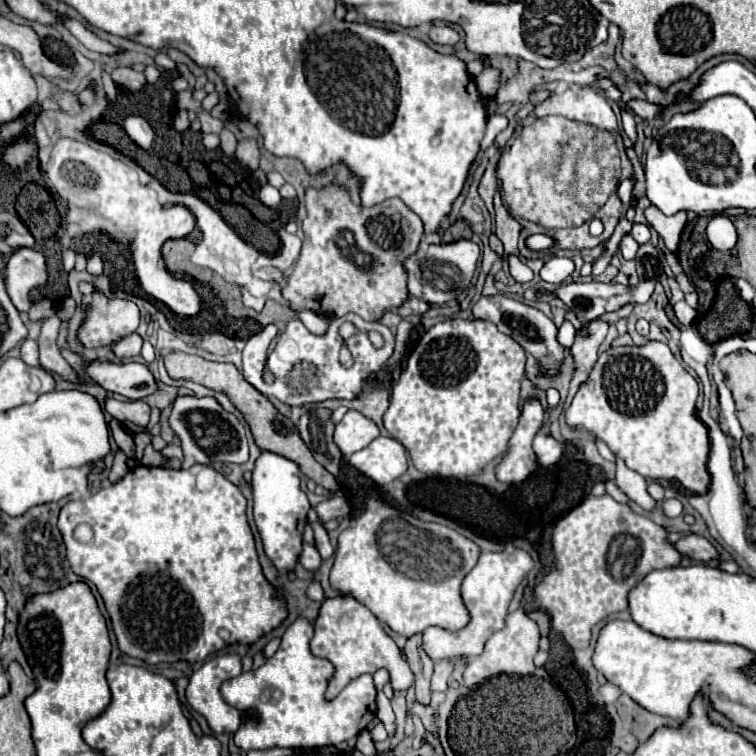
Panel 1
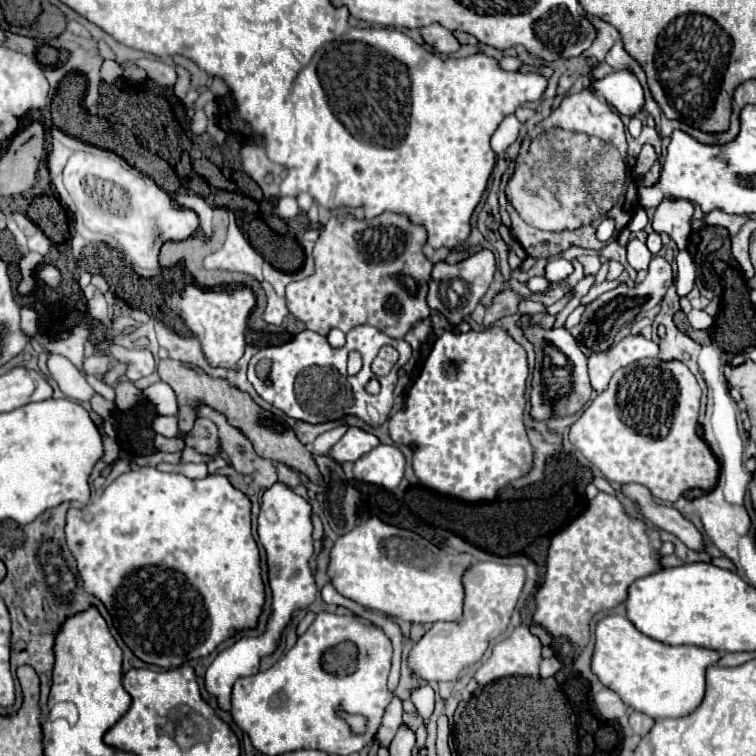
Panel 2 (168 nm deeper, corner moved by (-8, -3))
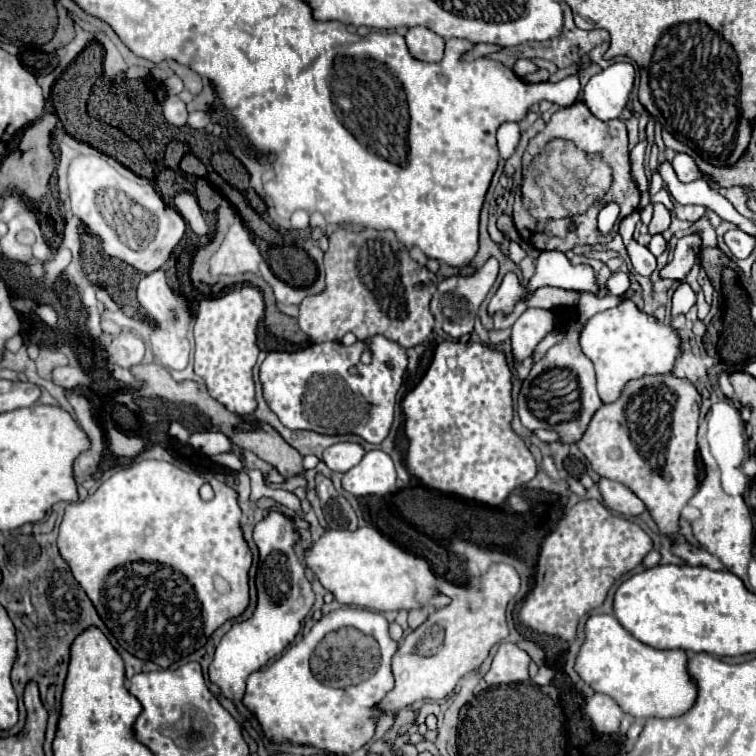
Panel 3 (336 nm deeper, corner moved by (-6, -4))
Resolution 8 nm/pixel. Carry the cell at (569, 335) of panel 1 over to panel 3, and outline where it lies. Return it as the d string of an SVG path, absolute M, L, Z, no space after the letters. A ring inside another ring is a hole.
M622 271L614 273L612 279L608 281L610 295L622 295L628 287L630 287L630 277L628 277L628 273L622 273Z

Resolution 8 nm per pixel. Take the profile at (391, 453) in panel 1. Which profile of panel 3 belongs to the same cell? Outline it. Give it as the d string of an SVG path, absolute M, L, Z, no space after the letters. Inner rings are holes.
M368 451L364 459L342 477L342 487L354 497L386 495L396 491L396 469L392 459L380 451Z

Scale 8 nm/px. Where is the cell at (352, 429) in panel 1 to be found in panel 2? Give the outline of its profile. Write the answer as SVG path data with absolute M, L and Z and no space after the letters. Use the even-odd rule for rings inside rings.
M352 426L352 428L348 428L348 432L332 446L330 454L332 454L338 462L356 462L362 454L370 452L370 450L376 448L378 444L380 444L380 440L378 440L374 434L370 434L370 432L366 432L366 430L358 428L358 426Z

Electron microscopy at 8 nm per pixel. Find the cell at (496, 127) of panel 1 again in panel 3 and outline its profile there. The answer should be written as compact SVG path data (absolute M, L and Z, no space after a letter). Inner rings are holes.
M504 123L498 129L498 149L502 159L510 159L520 141L520 127L516 123Z

